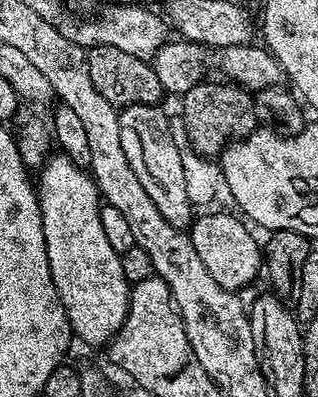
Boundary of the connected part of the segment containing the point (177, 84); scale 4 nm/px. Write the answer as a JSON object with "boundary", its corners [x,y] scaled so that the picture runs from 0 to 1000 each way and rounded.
{"boundary":[[[519,106],[475,149],[487,194],[500,194],[509,232],[531,237],[535,229],[538,237],[557,239],[553,244],[579,244],[619,209],[648,207],[654,189],[645,186],[657,176],[686,179],[695,186],[686,191],[770,222],[786,234],[805,234],[843,219],[871,219],[887,207],[884,166],[871,161],[871,146],[830,116],[802,118],[805,113],[770,108],[723,118],[648,118],[626,108],[560,106]]]}

